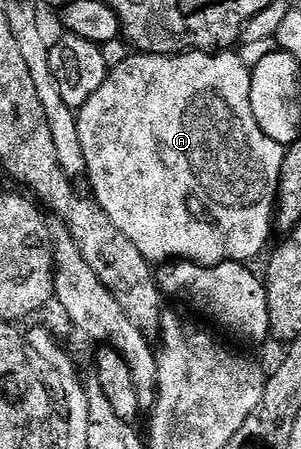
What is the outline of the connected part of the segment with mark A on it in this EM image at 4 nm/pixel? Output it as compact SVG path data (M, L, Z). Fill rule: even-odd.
M188 50L173 56L149 56L131 54L127 61L110 69L107 80L87 102L78 109L77 117L81 146L87 163L86 179L91 179L90 191L93 199L105 210L105 214L143 252L148 262L166 262L173 259L196 260L199 264L223 264L226 260L251 262L254 256L263 252L267 239L273 236L275 195L279 189L279 175L285 148L269 138L253 114L250 102L252 69L243 63L241 57L231 50L201 52Z

